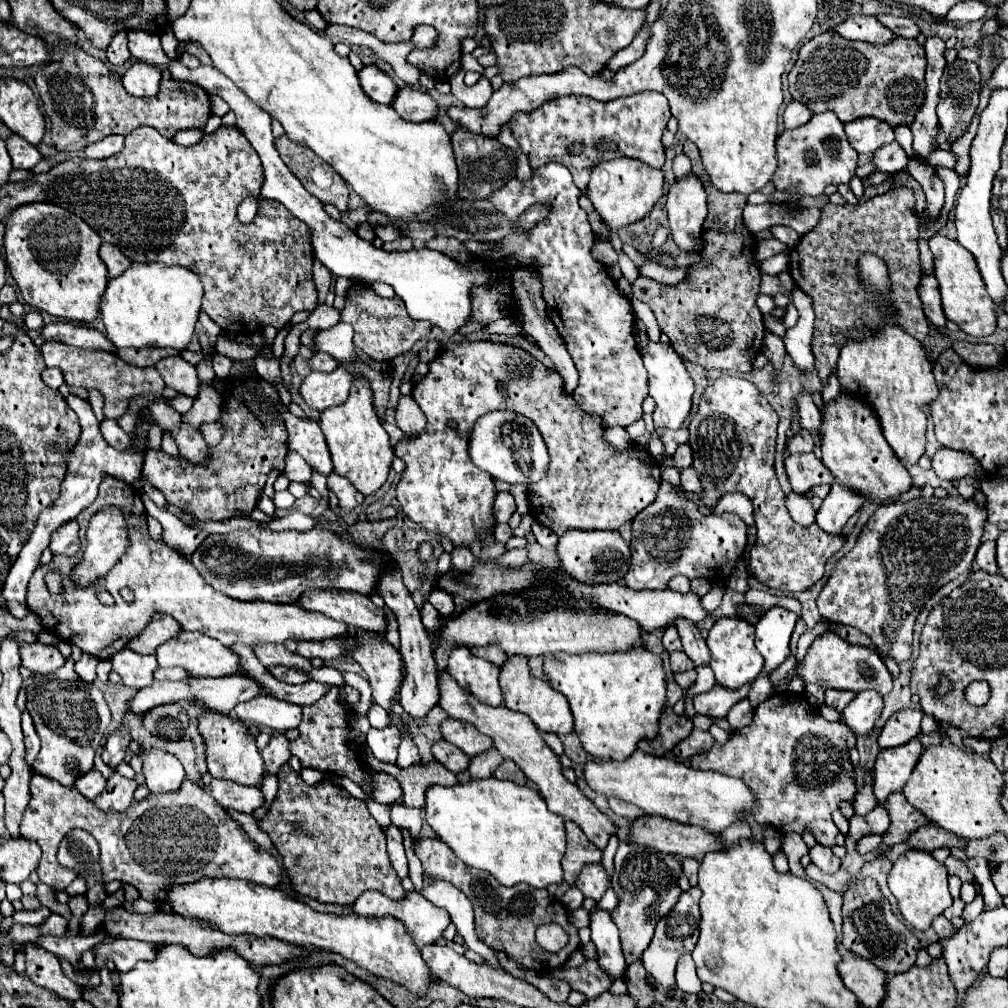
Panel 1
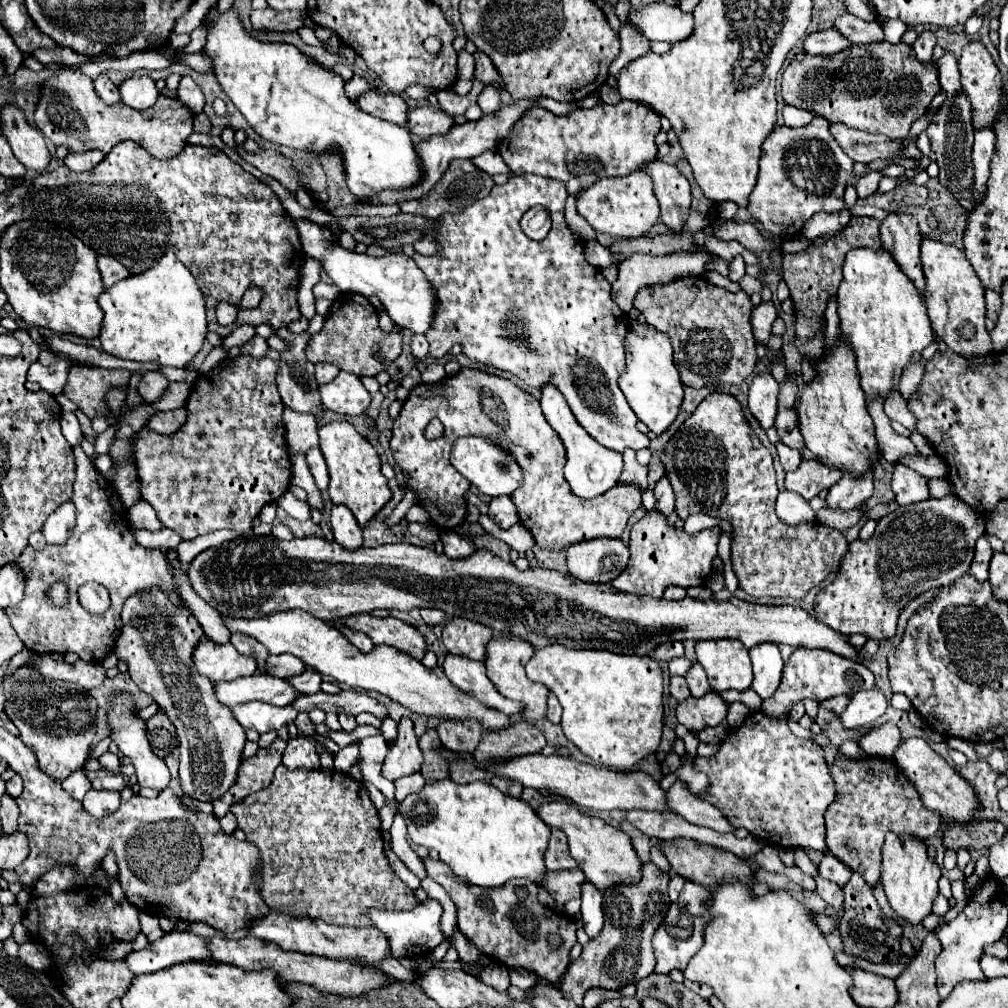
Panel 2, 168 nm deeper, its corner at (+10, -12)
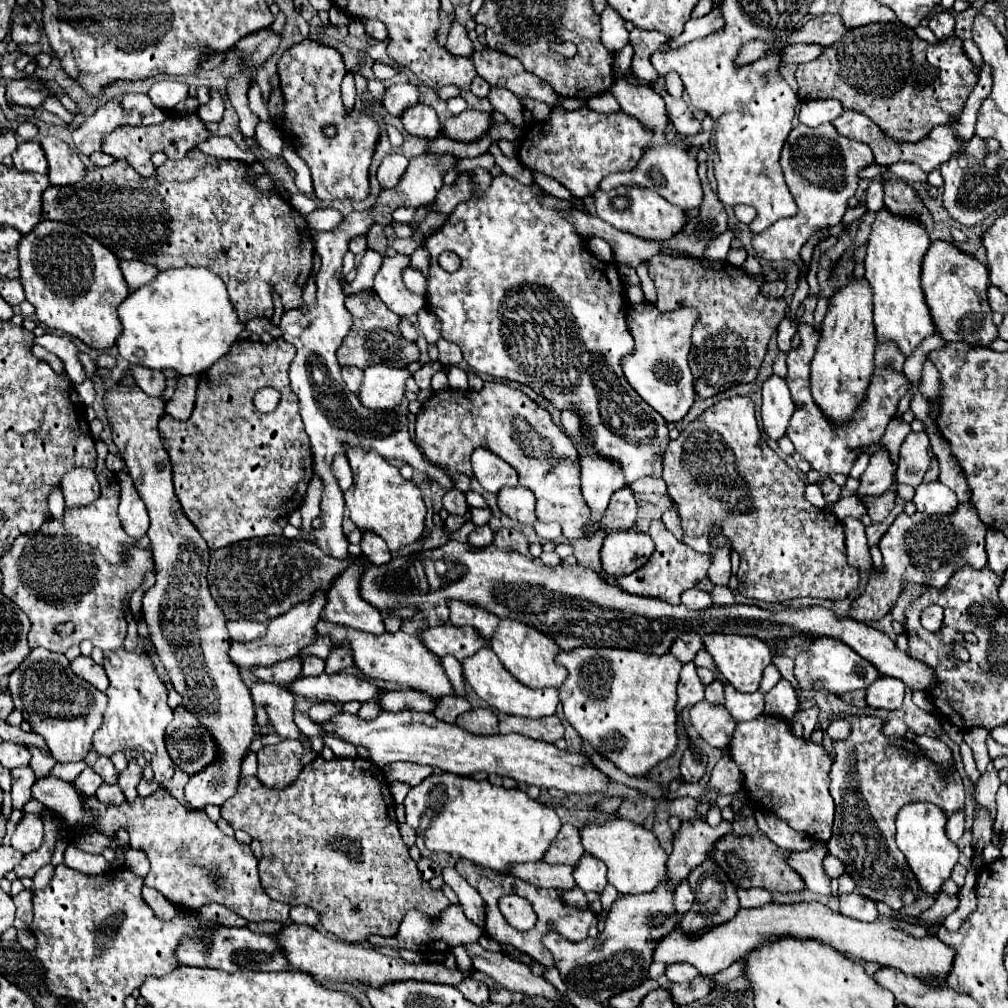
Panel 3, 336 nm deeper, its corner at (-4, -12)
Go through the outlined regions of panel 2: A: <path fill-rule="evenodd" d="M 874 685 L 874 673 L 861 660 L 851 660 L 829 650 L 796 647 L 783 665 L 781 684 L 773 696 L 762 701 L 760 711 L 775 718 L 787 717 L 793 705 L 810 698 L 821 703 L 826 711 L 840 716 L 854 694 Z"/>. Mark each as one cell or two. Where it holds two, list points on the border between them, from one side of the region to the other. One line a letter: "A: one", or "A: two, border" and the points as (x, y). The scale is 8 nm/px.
A: two, border (850, 697), (847, 694), (834, 695), (821, 703)

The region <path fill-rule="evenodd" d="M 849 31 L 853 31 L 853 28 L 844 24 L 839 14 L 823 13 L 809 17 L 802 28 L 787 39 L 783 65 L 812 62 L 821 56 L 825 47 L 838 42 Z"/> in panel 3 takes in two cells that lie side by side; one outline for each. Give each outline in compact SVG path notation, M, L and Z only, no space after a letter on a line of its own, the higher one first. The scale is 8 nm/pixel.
M823 13L809 17L803 23L802 28L789 36L785 44L789 46L799 43L815 43L827 47L841 40L849 31L853 31L853 28L844 24L839 14Z
M799 43L786 46L783 50L783 65L812 62L824 52L825 46L815 43Z

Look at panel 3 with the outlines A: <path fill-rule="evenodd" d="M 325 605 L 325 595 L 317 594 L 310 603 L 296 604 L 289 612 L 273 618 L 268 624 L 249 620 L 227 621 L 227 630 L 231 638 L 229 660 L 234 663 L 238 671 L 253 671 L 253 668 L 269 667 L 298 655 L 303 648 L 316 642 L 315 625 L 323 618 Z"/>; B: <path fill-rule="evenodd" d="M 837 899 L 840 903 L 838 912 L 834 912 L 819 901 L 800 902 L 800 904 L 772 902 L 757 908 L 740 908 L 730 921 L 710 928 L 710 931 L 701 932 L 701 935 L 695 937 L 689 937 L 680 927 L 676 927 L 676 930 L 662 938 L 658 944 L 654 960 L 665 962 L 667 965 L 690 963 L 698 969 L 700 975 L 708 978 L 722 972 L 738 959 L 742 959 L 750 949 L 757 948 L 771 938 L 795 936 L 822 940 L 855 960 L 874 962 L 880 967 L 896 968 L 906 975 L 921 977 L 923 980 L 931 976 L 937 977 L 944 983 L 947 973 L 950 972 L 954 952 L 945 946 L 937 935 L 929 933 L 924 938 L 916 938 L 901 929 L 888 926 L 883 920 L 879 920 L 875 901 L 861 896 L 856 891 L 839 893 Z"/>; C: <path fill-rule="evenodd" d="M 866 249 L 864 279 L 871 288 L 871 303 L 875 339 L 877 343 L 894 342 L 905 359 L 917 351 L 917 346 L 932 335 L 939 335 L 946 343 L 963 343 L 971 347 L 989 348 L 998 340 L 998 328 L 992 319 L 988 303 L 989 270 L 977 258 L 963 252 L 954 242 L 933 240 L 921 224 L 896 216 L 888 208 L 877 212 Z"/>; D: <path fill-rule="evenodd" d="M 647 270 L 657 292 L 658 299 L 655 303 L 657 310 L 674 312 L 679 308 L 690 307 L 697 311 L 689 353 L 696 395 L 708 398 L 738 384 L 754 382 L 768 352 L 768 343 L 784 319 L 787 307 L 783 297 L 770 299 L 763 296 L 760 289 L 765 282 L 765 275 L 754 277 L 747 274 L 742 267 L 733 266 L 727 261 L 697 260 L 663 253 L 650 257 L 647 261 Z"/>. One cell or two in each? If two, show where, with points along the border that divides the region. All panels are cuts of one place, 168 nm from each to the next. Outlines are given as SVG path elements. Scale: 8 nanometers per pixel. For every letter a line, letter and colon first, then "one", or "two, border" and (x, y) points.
A: two, border (267, 624), (265, 634), (258, 639), (245, 642), (231, 641)
B: two, border (839, 910), (844, 915), (863, 921), (878, 919)
C: two, border (931, 241), (922, 261), (920, 284), (924, 292), (924, 299), (936, 325), (937, 334)
D: one

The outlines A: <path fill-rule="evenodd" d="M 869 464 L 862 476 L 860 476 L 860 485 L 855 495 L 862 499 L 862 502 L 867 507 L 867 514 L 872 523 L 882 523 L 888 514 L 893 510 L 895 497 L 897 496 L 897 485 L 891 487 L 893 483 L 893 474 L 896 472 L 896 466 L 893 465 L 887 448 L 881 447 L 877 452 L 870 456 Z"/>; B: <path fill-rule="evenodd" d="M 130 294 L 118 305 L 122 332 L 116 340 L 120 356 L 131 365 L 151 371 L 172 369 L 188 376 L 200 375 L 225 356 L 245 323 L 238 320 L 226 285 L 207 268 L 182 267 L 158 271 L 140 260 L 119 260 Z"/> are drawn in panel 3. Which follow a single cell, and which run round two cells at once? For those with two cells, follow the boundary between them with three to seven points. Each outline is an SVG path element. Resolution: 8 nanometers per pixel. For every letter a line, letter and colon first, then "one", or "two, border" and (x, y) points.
A: two, border (891, 487), (881, 495), (862, 500)
B: two, border (159, 271), (148, 283), (144, 283), (130, 291)

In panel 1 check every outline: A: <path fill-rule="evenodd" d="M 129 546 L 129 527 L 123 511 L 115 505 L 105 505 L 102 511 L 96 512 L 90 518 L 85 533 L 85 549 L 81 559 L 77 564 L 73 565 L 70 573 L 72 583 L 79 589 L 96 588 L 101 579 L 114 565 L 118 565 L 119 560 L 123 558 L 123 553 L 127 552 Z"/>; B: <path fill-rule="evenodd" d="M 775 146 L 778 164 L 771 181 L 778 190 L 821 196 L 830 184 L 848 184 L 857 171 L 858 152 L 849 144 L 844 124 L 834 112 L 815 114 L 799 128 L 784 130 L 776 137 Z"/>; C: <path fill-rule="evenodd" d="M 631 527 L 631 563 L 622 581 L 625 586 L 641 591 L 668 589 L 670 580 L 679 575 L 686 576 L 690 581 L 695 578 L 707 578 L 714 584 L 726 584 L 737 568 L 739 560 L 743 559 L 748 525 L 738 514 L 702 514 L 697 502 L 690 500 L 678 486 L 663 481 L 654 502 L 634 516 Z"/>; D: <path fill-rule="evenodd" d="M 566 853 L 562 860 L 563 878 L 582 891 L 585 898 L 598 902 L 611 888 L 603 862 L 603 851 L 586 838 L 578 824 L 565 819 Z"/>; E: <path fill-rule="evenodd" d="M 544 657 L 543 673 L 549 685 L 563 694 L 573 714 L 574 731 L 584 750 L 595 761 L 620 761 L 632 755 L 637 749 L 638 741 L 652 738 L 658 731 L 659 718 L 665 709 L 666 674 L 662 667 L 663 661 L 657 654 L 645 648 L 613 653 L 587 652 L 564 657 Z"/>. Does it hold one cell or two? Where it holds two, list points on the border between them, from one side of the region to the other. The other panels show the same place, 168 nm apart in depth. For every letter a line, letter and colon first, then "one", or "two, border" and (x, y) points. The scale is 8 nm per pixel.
A: one
B: one
C: one
D: two, border (601, 864), (587, 864), (578, 873), (575, 881), (576, 884)
E: one

